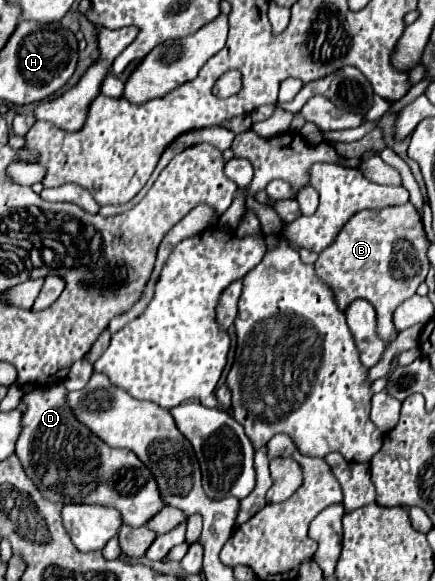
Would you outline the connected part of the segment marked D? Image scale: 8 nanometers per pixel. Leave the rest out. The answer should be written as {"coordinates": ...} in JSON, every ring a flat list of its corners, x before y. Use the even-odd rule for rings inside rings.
{"coordinates":[[54,386,34,388,28,396,22,398,22,404,24,420,22,434,16,442,16,454,22,460,26,476,52,502,102,504,120,510,124,520,118,532,122,552,130,558,144,556,144,552,158,536,146,528,146,522,162,508,166,508,150,470,132,450,110,448,98,436,92,436,92,432,76,420,72,408,66,402,66,394,54,392]]}

